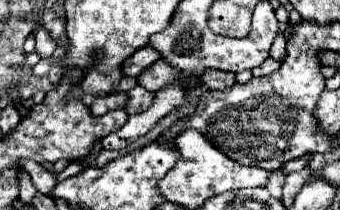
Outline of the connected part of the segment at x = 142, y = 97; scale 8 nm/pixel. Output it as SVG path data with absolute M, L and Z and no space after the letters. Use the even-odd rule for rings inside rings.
M136 86L136 88L128 90L128 92L126 92L126 96L128 96L128 102L126 102L124 110L126 110L128 114L138 114L138 112L144 112L146 108L150 108L152 98L154 98L154 94L152 94L152 92L142 90L140 86Z

